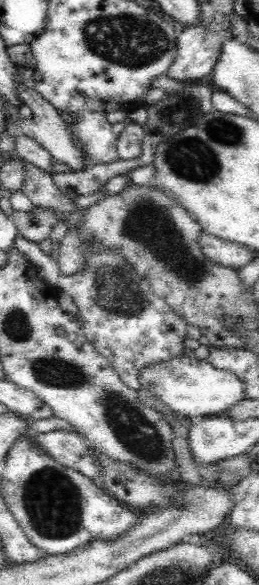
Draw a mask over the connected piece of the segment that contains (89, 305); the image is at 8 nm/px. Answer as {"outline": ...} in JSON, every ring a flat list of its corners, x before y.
{"outline":[[111,250,89,254,85,271,59,277,57,289,67,291,78,307,76,318,86,338,108,359,123,383,135,391,140,389,137,375,149,363,168,361,183,353,185,320,178,316,157,293,149,281,134,273,130,263]]}

